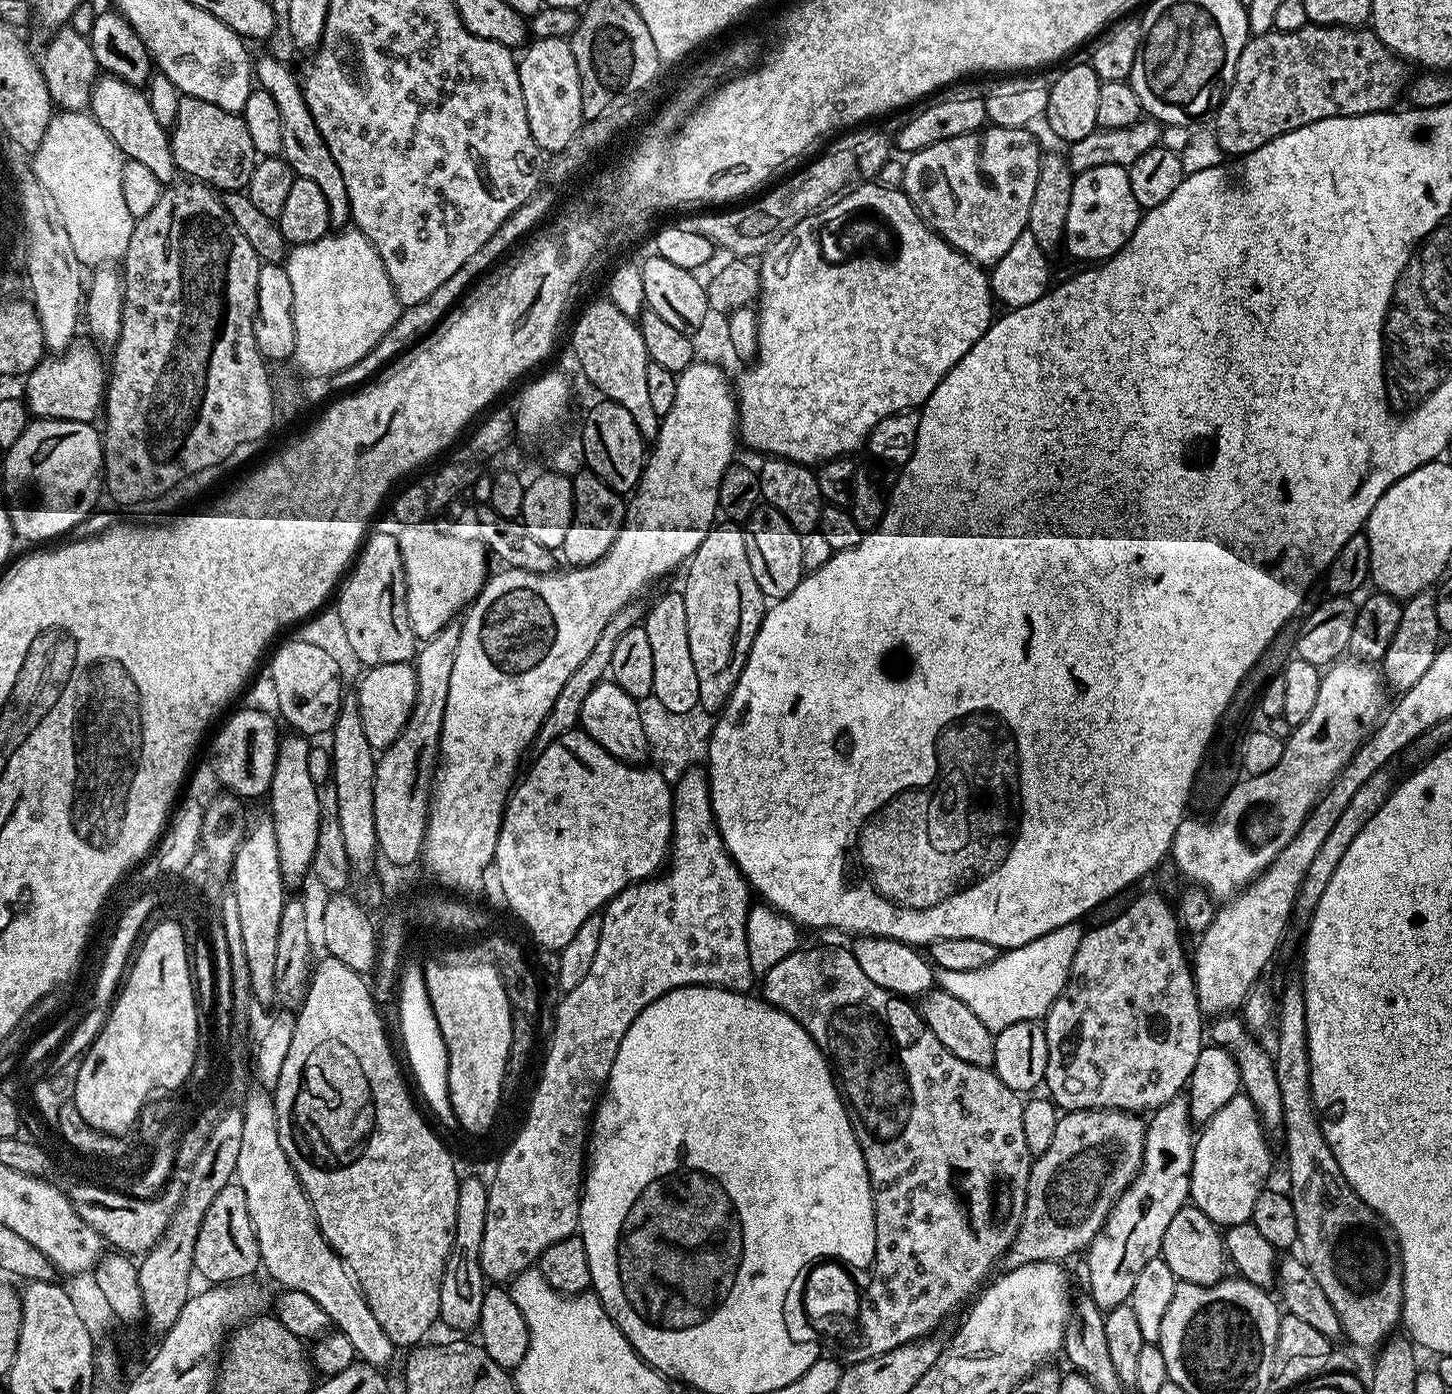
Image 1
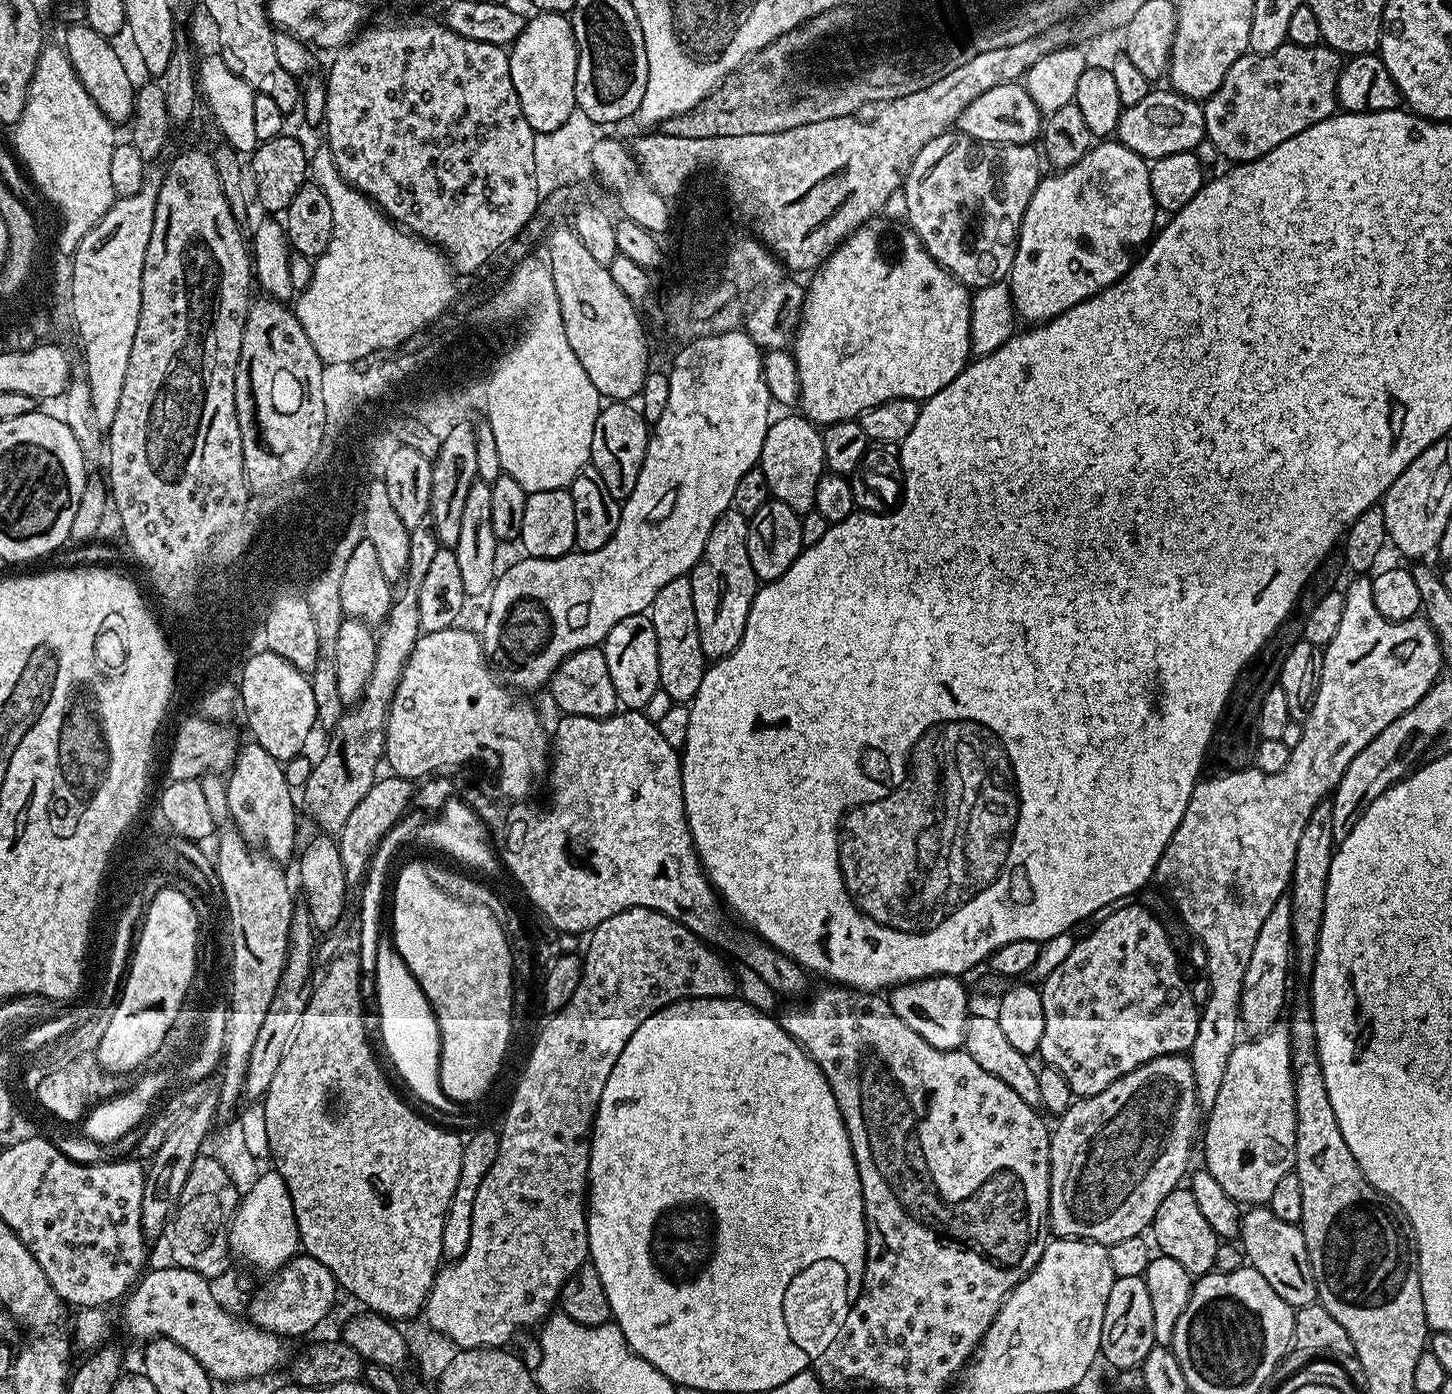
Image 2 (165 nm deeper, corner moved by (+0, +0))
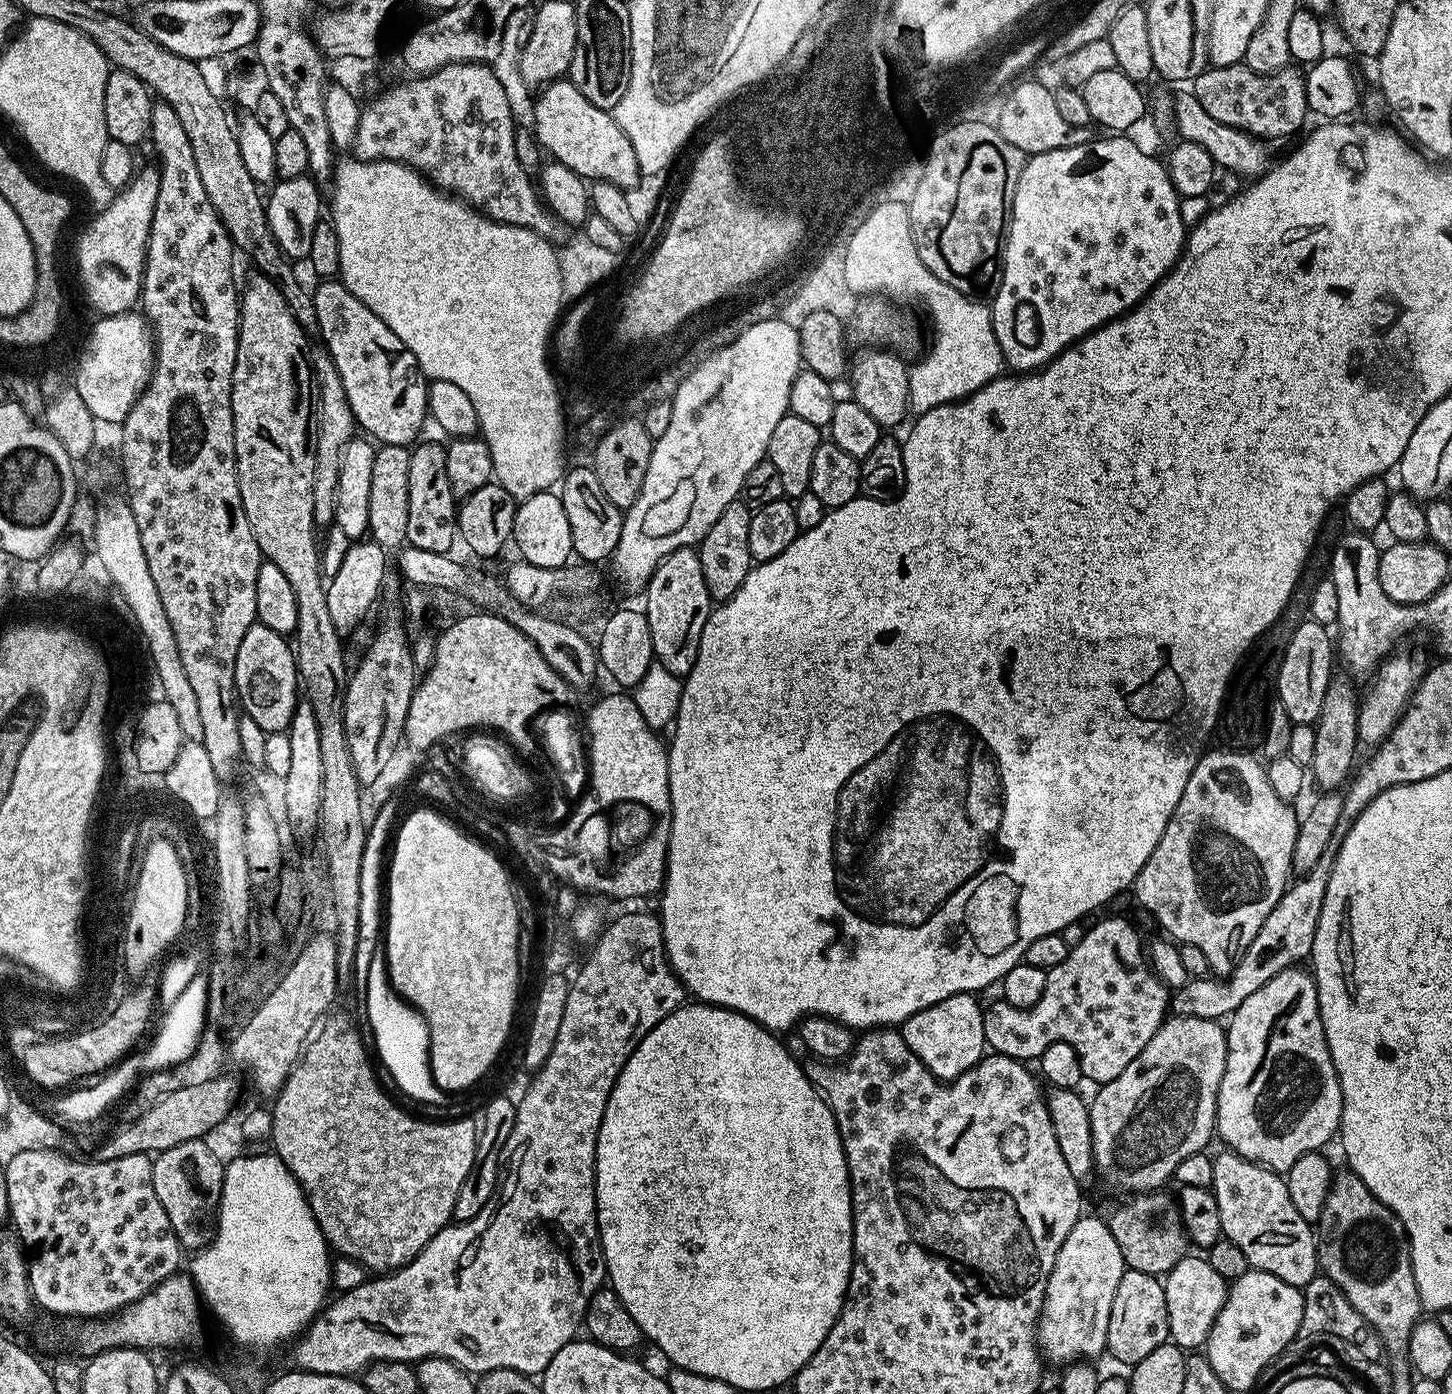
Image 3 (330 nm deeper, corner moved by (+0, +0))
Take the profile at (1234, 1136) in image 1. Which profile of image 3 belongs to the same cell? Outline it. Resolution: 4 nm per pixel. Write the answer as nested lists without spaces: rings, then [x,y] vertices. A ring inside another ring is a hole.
[[[1293,966],[1284,972],[1279,972],[1274,979],[1266,982],[1262,990],[1250,994],[1246,1002],[1242,1002],[1240,1009],[1232,1013],[1226,1024],[1228,1033],[1228,1053],[1226,1054],[1226,1070],[1222,1074],[1222,1082],[1218,1086],[1216,1095],[1216,1127],[1214,1129],[1217,1137],[1225,1140],[1227,1147],[1237,1152],[1242,1158],[1249,1160],[1251,1164],[1260,1164],[1272,1172],[1286,1174],[1298,1158],[1307,1152],[1321,1151],[1328,1139],[1335,1137],[1340,1130],[1340,1119],[1342,1118],[1342,1086],[1338,1082],[1338,1074],[1334,1070],[1334,1058],[1330,1058],[1330,1046],[1326,1042],[1326,1030],[1322,1030],[1322,1018],[1318,1010],[1318,990],[1316,989],[1316,978],[1311,971],[1303,967]]]

